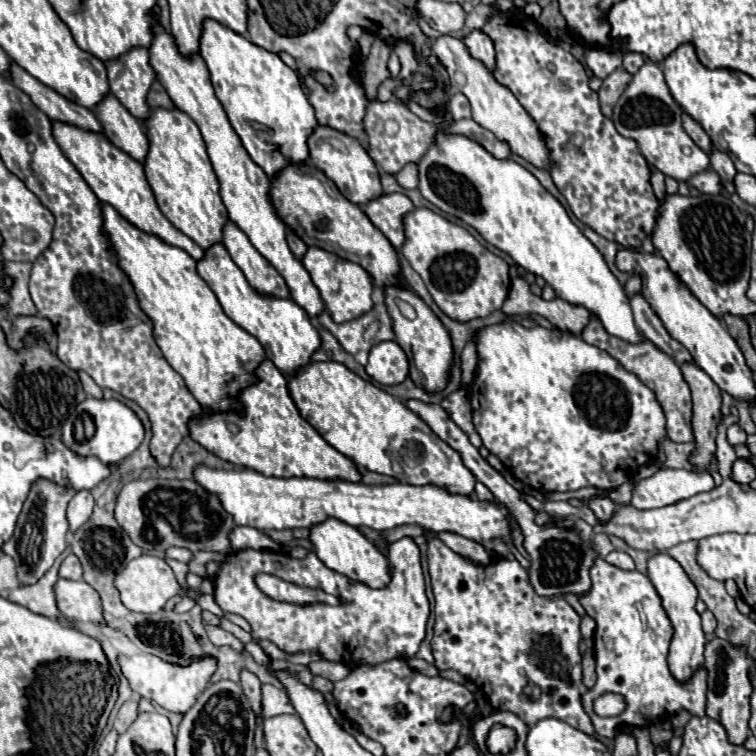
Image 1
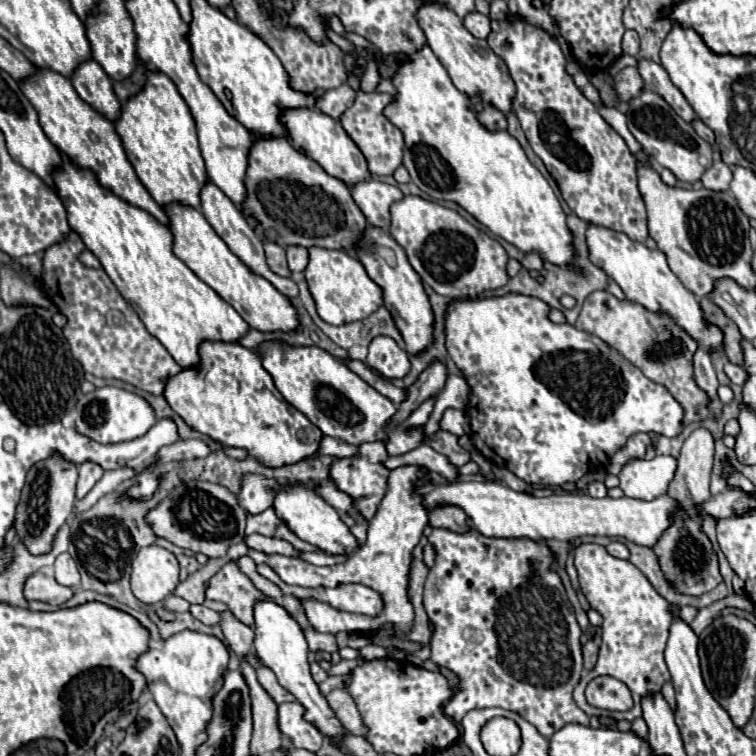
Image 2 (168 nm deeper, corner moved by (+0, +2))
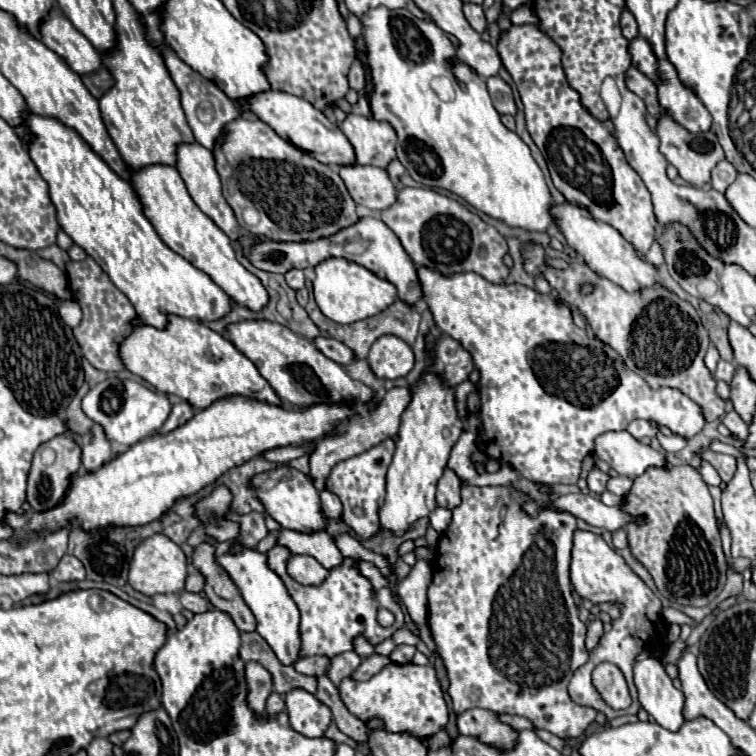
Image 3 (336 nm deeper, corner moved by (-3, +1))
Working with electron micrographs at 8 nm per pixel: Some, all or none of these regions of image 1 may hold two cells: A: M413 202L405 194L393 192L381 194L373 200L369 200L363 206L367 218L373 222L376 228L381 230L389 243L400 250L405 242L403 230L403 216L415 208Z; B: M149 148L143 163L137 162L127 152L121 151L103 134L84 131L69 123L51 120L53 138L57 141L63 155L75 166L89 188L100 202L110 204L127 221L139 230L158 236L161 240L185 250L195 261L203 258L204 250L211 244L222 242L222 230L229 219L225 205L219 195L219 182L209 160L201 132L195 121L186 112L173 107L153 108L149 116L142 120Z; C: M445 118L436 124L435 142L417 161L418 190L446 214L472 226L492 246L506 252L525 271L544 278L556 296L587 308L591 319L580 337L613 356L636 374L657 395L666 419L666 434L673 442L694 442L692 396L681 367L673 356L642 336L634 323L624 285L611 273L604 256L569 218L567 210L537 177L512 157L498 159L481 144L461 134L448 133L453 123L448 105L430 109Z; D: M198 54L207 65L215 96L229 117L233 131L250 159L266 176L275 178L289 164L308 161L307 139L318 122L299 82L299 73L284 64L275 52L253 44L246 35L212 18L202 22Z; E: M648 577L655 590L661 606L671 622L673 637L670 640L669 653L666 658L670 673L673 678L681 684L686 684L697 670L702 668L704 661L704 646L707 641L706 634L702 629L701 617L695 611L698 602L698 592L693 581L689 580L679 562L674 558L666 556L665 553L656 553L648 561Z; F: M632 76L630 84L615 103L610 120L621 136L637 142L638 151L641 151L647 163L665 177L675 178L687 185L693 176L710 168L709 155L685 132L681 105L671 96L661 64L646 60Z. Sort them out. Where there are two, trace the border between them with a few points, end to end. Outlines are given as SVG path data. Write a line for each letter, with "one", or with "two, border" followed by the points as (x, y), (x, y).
A: one
B: two, border (142, 163), (144, 176), (160, 211), (203, 250)
C: two, border (591, 315), (599, 320), (609, 334), (626, 342), (639, 342), (644, 338)
D: one
E: one
F: one

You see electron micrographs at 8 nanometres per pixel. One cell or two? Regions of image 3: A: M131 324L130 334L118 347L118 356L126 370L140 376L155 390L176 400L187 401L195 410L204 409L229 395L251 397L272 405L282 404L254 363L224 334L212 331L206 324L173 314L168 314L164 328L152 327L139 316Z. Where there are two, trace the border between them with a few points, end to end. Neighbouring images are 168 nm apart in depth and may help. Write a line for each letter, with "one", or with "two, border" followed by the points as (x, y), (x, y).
A: one

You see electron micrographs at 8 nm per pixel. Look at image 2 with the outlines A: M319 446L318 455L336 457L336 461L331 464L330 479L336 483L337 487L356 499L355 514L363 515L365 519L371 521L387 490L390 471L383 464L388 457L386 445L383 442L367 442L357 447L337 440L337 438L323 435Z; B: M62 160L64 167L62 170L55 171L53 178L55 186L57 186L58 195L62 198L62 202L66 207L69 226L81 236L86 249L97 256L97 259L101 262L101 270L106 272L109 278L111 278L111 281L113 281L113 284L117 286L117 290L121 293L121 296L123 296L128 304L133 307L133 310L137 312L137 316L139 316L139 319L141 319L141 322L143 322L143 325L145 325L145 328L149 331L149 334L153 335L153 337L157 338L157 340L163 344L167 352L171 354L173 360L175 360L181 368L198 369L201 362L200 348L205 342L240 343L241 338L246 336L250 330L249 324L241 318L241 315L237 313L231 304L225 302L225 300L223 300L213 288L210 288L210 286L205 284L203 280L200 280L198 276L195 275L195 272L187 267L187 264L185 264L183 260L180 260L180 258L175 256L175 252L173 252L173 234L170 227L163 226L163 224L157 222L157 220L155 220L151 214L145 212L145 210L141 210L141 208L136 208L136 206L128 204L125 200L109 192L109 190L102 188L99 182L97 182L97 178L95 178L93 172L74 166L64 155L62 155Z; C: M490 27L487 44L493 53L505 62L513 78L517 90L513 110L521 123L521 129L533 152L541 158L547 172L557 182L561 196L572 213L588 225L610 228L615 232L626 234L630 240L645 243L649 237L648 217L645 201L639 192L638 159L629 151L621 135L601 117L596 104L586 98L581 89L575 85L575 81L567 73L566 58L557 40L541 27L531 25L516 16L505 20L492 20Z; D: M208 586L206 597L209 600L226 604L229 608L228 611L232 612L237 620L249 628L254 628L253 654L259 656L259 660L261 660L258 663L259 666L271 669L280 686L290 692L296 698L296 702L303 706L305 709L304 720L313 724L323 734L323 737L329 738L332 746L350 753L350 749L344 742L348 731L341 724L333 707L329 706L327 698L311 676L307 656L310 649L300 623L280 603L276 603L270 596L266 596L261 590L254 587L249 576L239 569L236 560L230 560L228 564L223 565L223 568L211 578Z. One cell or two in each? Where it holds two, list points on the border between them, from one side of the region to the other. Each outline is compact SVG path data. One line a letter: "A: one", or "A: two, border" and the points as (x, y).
A: two, border (358, 447), (357, 453), (353, 456), (336, 459)
B: one
C: one
D: two, border (272, 600), (259, 601), (254, 606), (254, 627)

